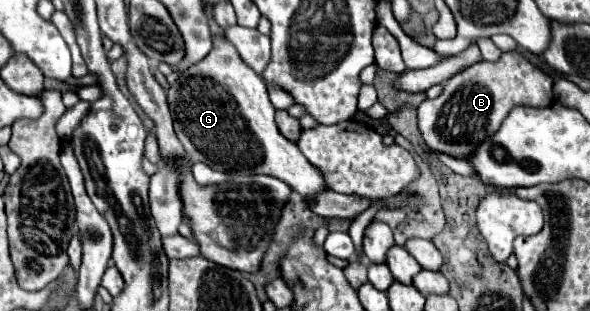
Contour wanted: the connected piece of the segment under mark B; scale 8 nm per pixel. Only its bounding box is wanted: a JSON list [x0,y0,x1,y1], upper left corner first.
[417,51,553,159]

